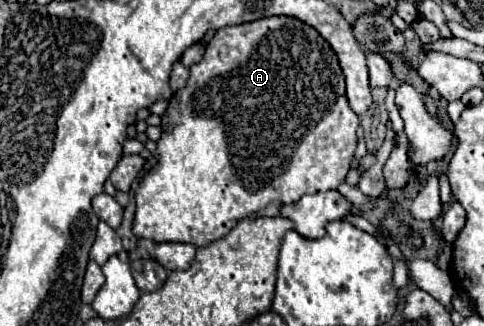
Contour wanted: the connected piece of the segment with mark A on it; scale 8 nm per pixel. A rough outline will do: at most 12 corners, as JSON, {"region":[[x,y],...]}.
{"region":[[293,16],[217,30],[133,232],[207,246],[335,190],[359,116]]}

